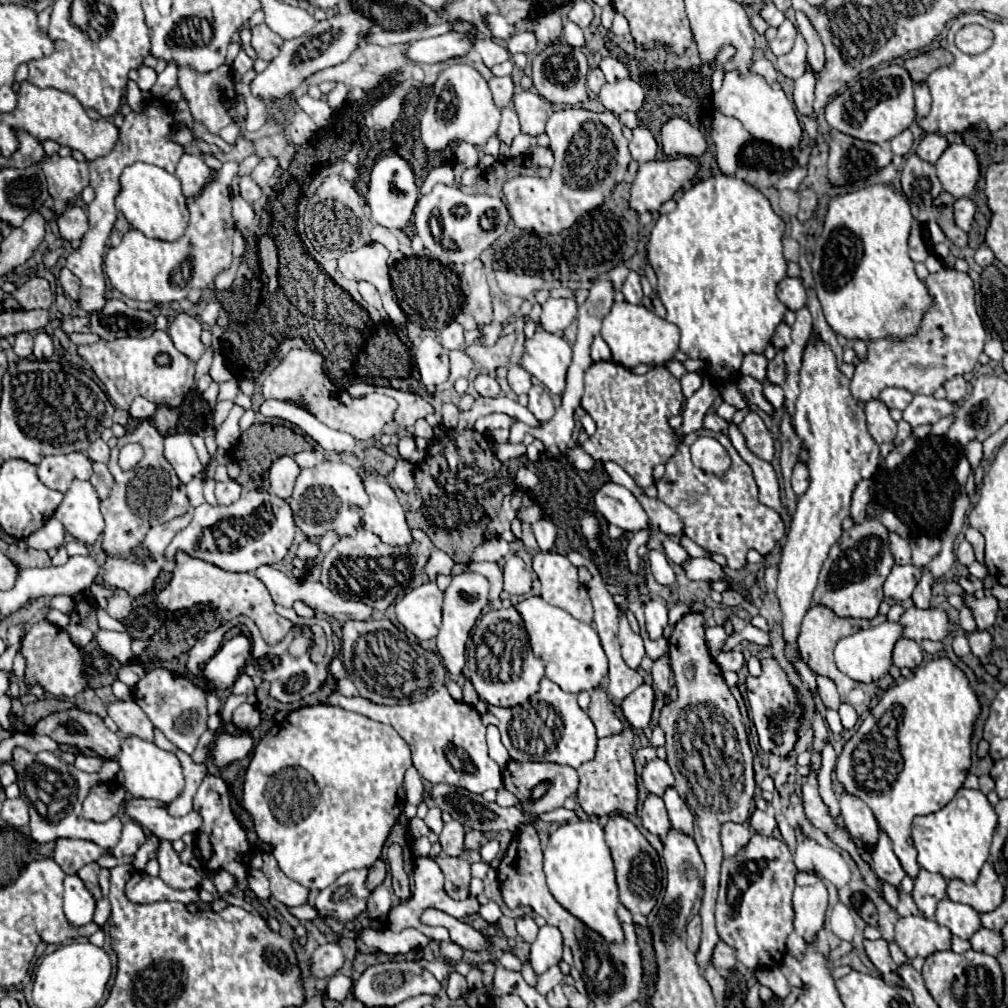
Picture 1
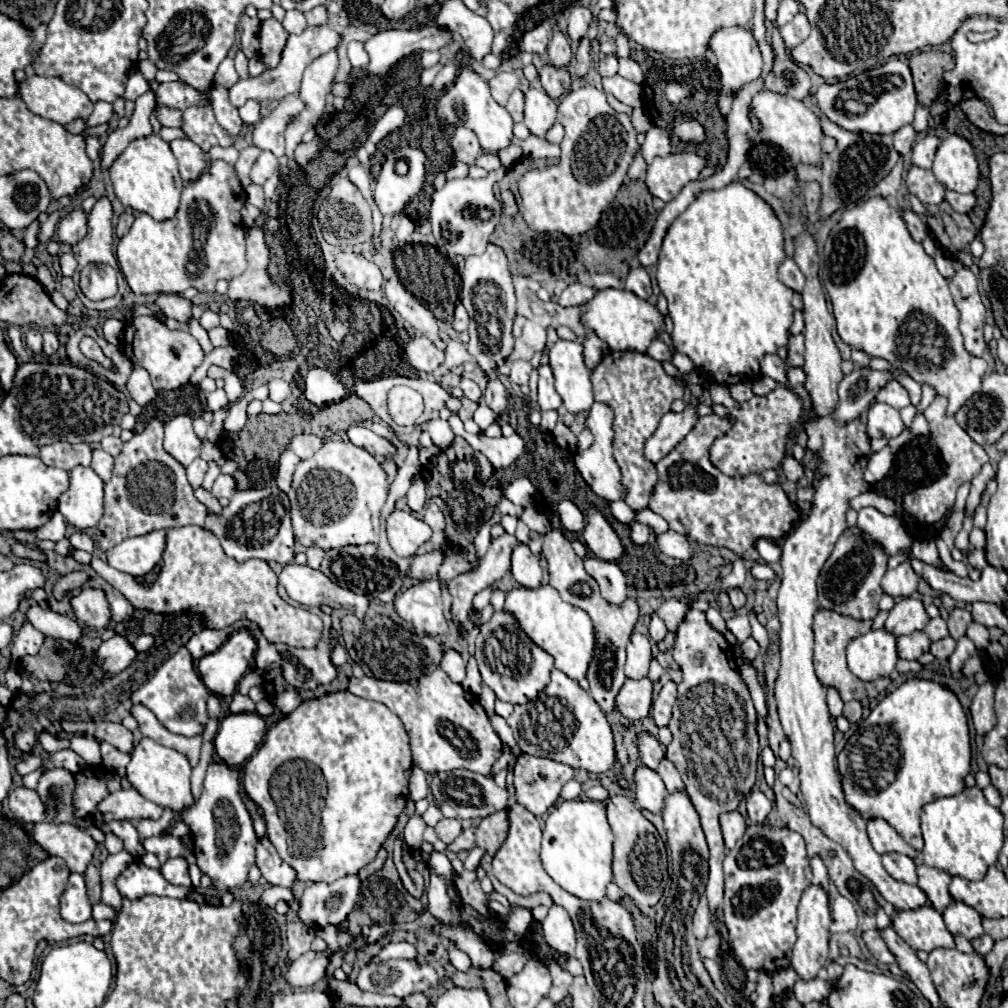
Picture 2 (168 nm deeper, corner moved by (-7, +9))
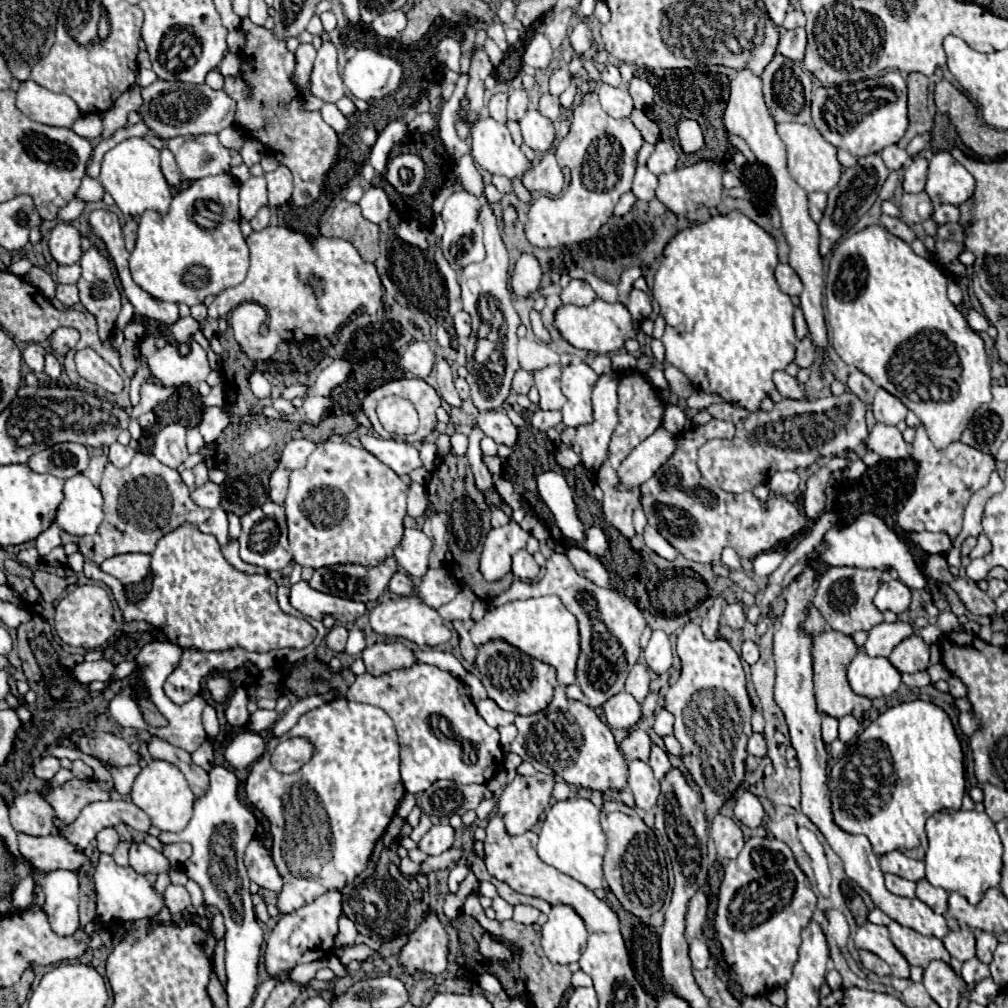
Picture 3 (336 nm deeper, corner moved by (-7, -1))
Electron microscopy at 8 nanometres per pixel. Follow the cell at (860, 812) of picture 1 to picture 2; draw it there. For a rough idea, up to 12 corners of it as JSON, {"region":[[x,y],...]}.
{"region":[[868,820],[868,836],[880,854],[918,856],[886,820]]}

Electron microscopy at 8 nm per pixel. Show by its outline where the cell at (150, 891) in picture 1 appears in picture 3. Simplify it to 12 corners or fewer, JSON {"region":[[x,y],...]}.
{"region":[[102,854],[94,872],[104,926],[152,918],[164,896]]}

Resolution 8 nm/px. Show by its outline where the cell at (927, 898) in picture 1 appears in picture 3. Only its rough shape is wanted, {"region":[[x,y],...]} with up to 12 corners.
{"region":[[918,880],[916,896],[936,914],[948,910],[948,892]]}

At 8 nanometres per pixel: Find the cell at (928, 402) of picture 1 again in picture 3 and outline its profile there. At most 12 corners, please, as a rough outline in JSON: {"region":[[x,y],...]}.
{"region":[[916,426],[914,492],[898,526],[962,528],[994,458],[960,440],[936,450]]}

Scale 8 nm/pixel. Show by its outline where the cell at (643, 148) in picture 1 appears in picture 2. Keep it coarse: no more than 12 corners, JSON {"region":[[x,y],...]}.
{"region":[[650,128],[642,144],[646,164],[672,152],[670,134]]}

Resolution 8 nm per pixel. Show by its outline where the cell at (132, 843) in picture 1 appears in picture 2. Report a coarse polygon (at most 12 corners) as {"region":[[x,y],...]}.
{"region":[[112,832],[104,836],[104,846],[110,854],[124,848],[122,840]]}

